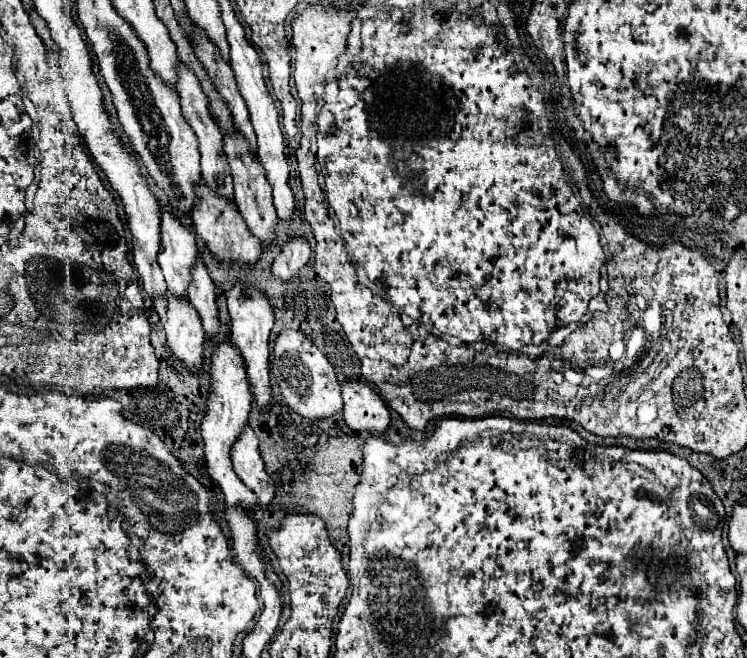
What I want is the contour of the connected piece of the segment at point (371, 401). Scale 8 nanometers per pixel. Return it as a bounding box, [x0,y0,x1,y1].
[342,380,390,432]

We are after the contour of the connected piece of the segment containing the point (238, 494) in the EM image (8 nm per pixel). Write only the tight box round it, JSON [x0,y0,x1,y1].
[200,340,256,510]

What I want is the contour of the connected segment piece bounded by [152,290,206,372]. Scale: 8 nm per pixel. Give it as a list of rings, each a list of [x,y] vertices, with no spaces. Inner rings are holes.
[[[166,290],[166,296],[162,296],[162,300],[152,302],[166,330],[168,346],[172,348],[174,356],[180,358],[190,372],[200,372],[204,354],[202,344],[206,336],[202,332],[200,316],[194,312],[190,300],[174,300],[174,296],[170,296],[170,290]]]

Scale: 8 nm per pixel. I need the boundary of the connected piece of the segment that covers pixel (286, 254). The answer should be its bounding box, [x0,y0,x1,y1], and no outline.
[272,236,312,280]

